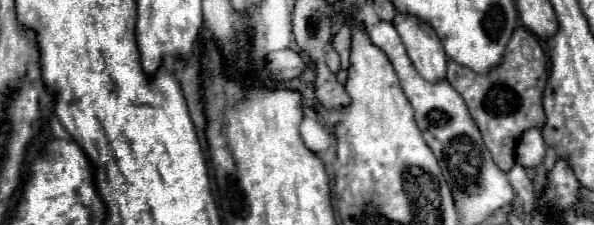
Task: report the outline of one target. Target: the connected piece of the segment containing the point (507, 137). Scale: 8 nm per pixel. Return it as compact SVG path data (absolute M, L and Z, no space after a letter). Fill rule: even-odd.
M526 27L514 29L506 45L502 63L496 65L486 75L474 73L468 67L448 61L446 81L450 81L450 85L464 97L472 119L482 131L486 149L492 153L494 163L502 171L510 171L510 167L514 167L514 147L520 135L530 127L540 127L540 129L544 127L546 115L542 107L542 91L548 81L548 71L544 65L546 65L546 55L540 47L540 41L536 39L534 33L526 31ZM500 71L510 71L510 73L502 75Z

